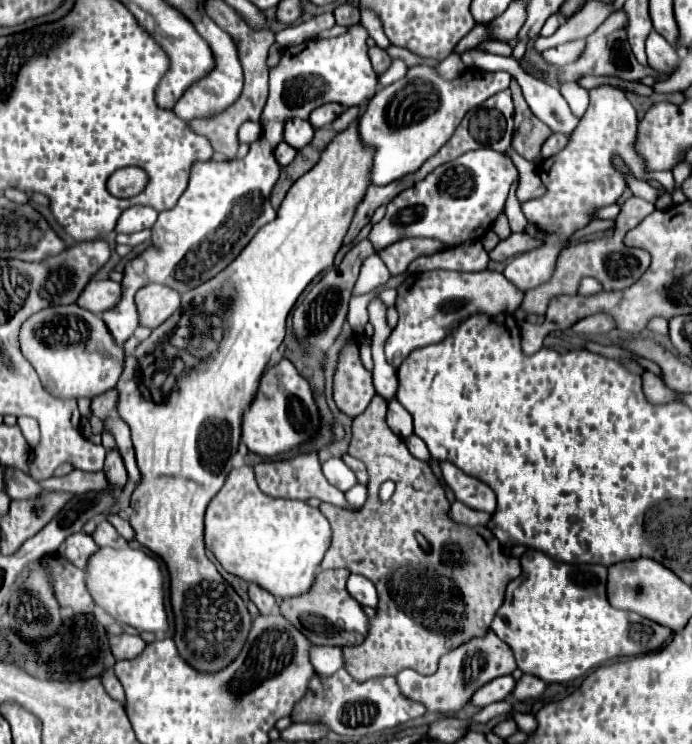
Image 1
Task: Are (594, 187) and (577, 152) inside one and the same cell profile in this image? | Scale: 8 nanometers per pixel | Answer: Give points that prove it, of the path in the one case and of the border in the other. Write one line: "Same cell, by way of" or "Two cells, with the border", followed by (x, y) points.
Same cell, by way of (586, 168)

